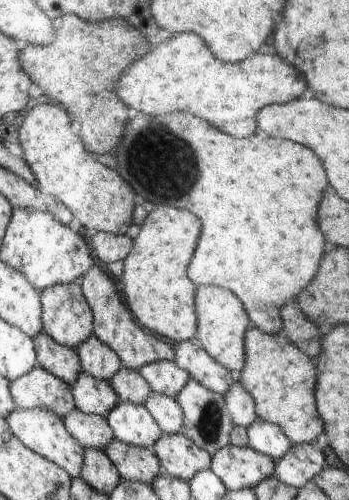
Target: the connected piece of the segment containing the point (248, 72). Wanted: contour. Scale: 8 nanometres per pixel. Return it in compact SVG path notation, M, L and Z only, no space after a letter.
M179 33L151 49L143 59L135 61L117 83L117 95L121 101L137 111L151 117L187 111L233 137L255 135L255 115L261 107L296 100L305 89L307 83L303 81L303 75L279 55L271 57L259 53L237 65L223 63L195 33Z

